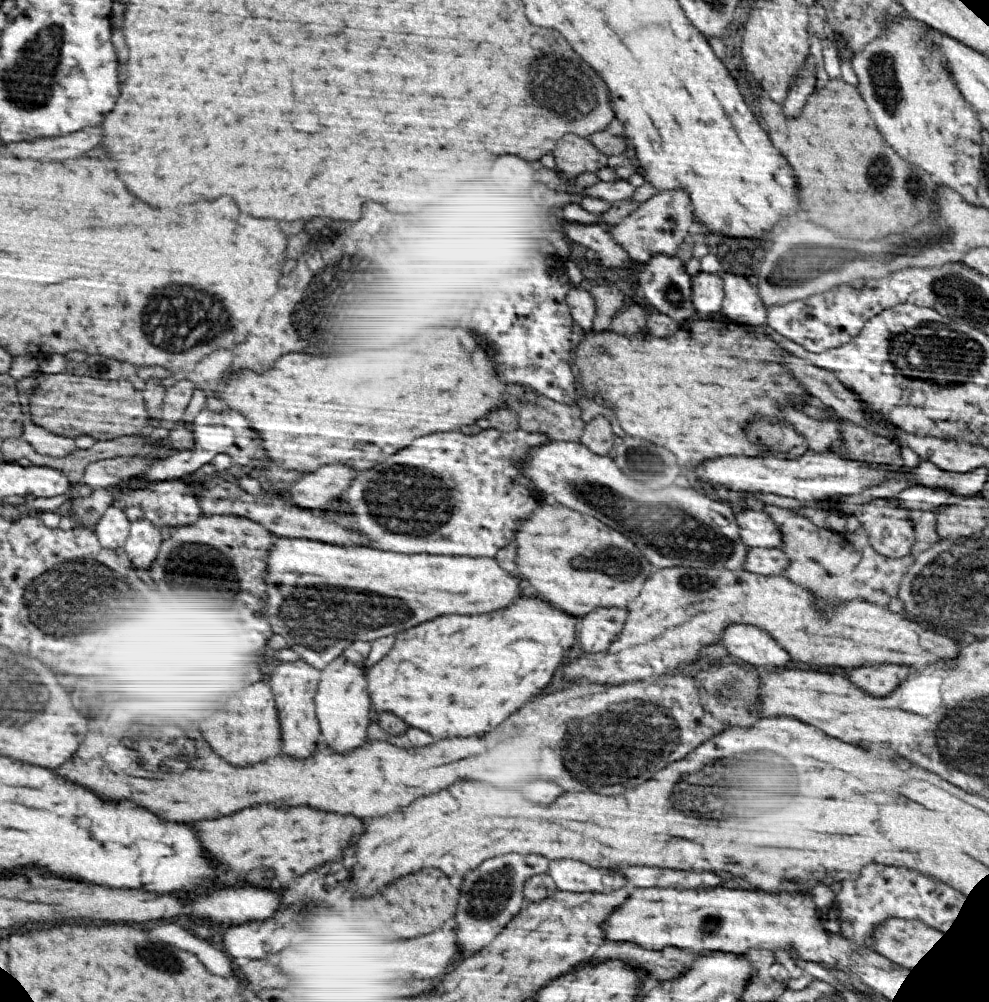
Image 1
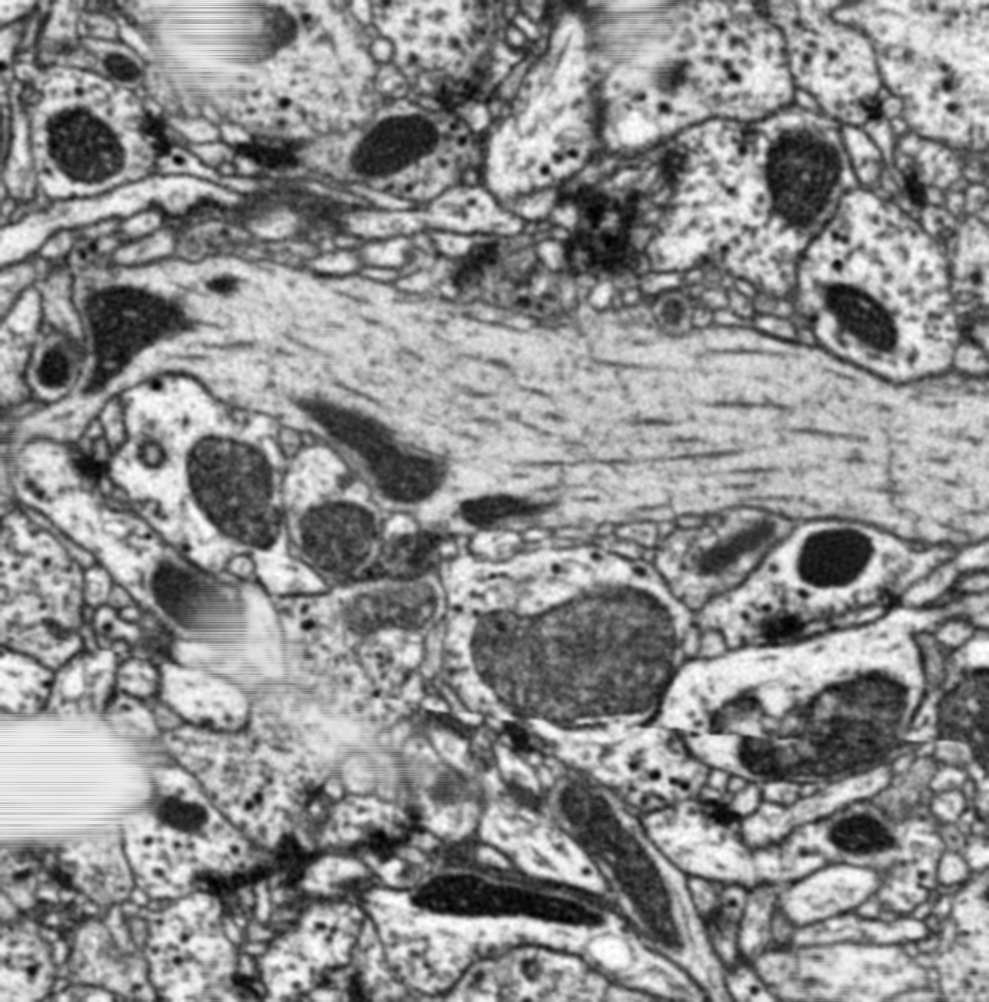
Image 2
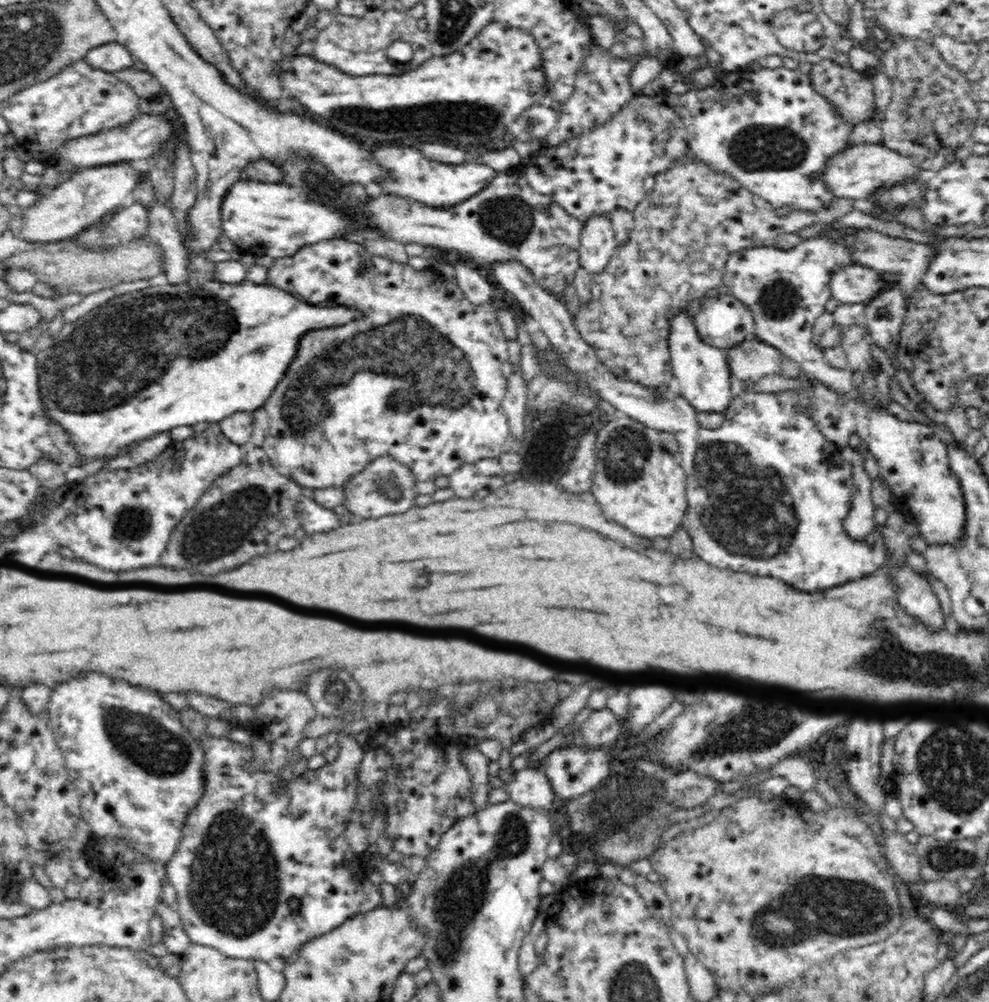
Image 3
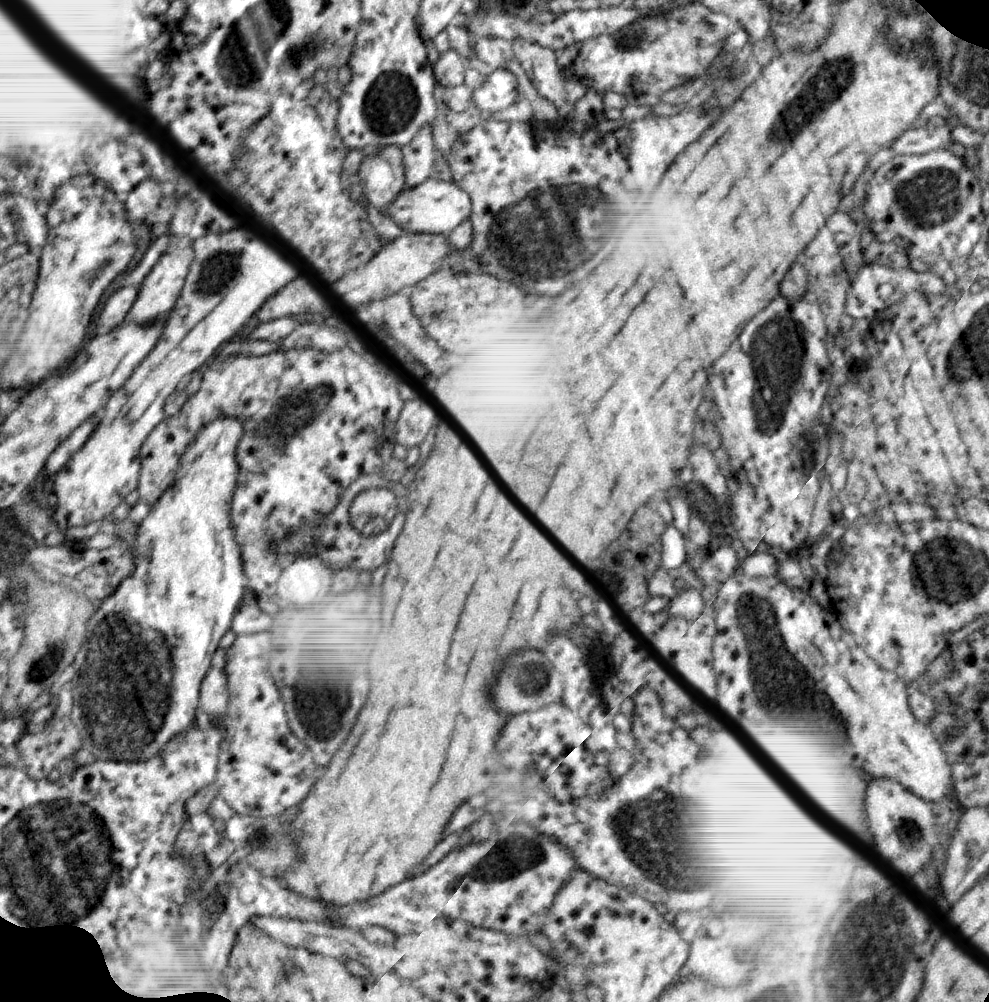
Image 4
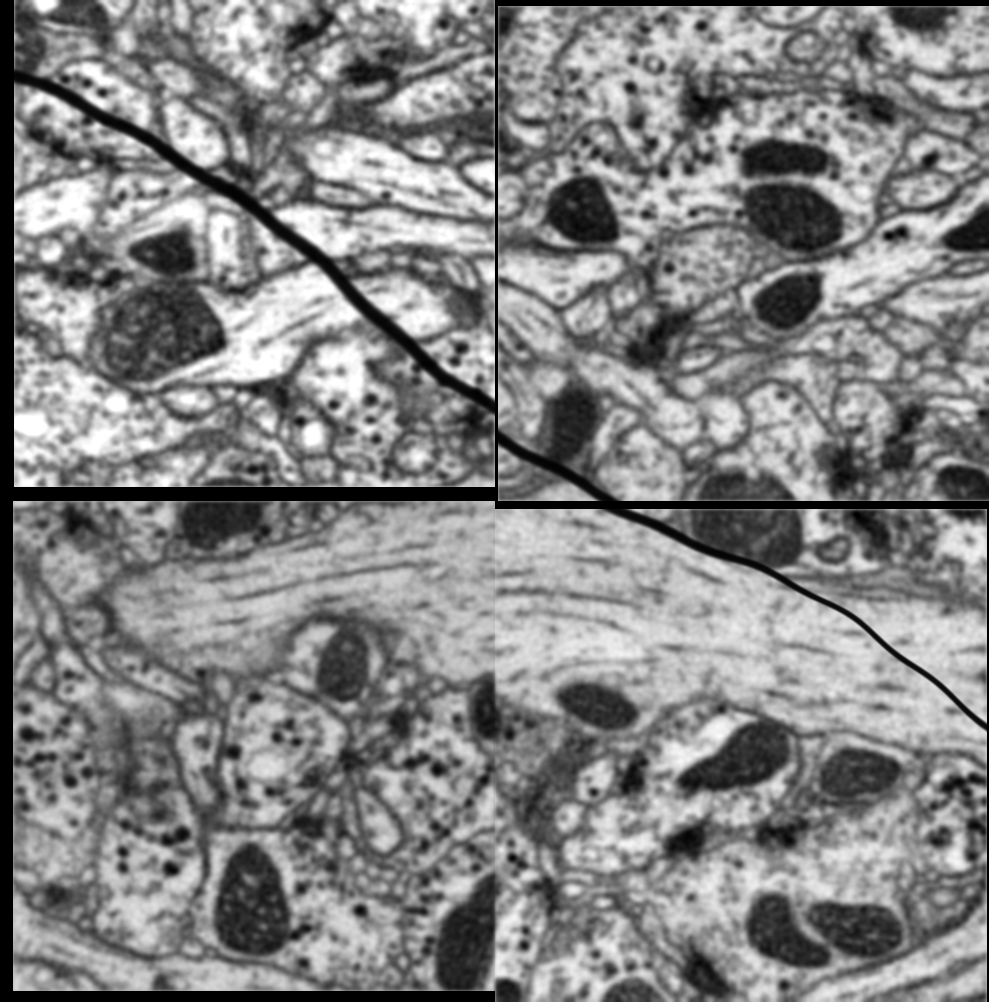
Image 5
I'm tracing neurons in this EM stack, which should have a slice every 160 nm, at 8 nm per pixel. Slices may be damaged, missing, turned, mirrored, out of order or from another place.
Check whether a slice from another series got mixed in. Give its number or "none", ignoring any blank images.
1

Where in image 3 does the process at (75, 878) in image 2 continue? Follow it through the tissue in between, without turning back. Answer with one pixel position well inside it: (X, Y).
(852, 93)

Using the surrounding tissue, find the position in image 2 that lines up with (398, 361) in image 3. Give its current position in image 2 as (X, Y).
(546, 665)

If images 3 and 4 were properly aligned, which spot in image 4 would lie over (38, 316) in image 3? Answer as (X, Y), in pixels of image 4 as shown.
(43, 738)

